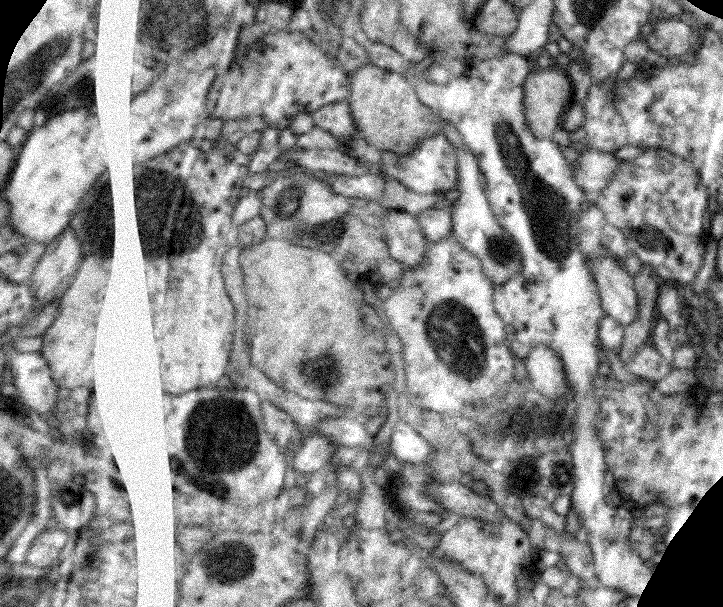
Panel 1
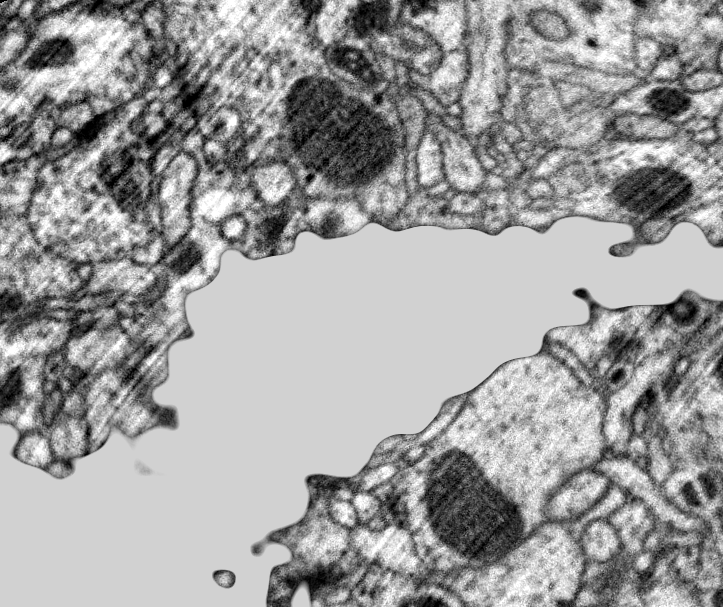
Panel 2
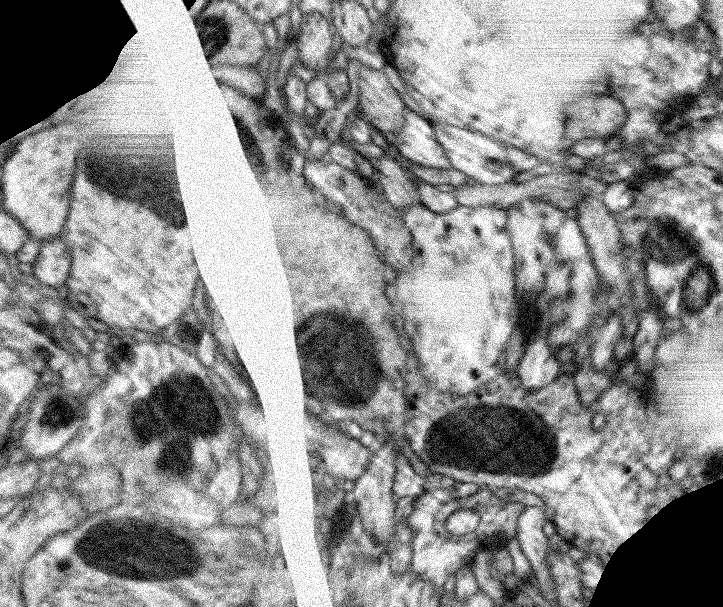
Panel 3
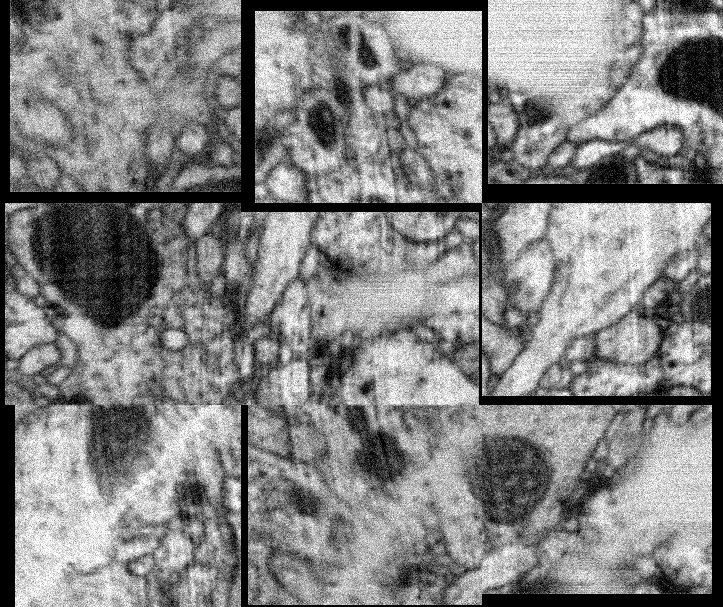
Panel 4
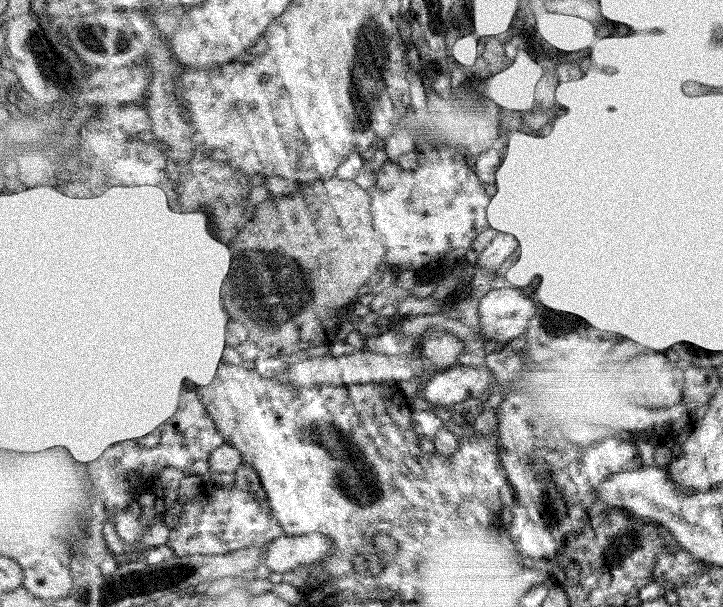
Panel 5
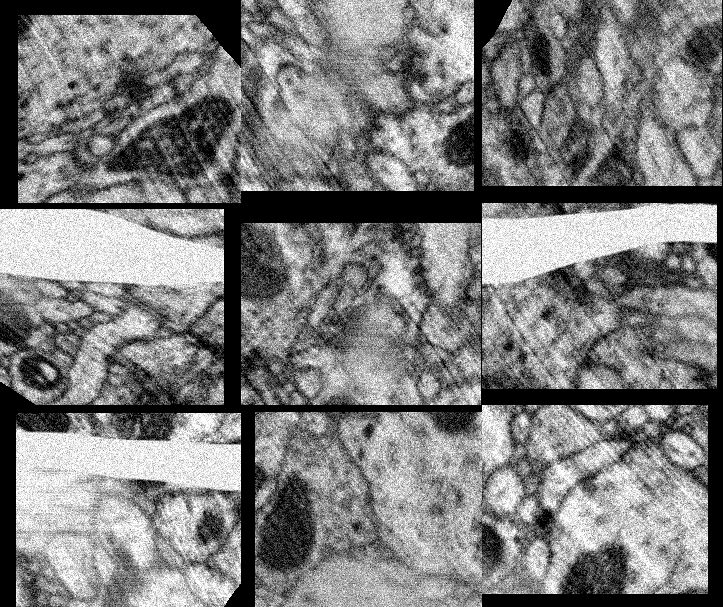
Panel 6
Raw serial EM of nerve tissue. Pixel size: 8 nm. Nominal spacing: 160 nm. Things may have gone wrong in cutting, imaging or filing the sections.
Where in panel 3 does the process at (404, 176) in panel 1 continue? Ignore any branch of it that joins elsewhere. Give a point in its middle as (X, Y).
(420, 145)

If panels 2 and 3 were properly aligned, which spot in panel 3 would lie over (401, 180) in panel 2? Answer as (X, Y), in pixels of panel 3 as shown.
(415, 434)

